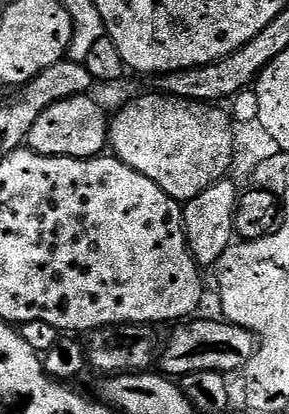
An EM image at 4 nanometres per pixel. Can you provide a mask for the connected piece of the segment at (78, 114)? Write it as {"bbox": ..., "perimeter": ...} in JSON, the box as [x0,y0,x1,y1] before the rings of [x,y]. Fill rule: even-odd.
{"bbox":[27,95,111,159],"perimeter":[[[89,95],[68,97],[43,110],[39,115],[39,119],[35,119],[35,123],[29,132],[27,138],[28,148],[32,149],[34,153],[47,155],[48,157],[75,157],[80,159],[98,156],[106,148],[111,117],[108,112],[105,114],[105,109],[99,102],[92,101],[91,98],[92,96]]]}

